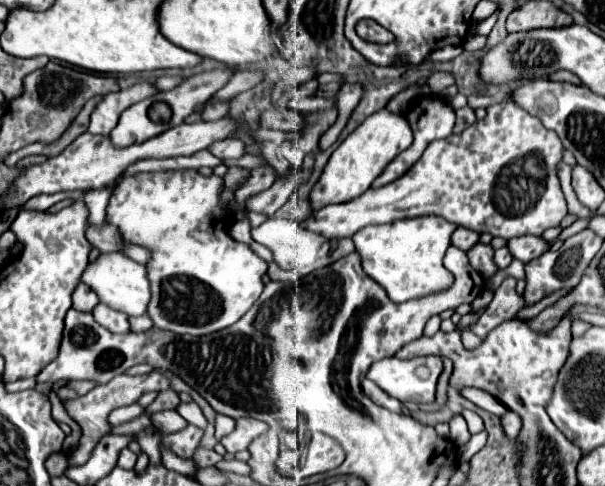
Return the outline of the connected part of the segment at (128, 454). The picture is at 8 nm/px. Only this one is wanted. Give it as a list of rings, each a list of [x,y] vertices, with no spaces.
[[[125,448],[120,452],[118,460],[117,460],[117,466],[120,466],[124,469],[133,469],[138,456],[132,452],[130,449]]]

